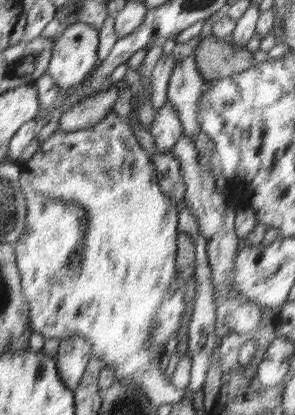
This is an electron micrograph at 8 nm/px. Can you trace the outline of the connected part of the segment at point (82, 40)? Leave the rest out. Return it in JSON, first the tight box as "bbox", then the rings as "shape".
{"bbox":[46,21,99,90],"shape":[[[78,21],[56,38],[46,70],[55,86],[62,90],[74,88],[96,67],[98,32],[99,29]]]}

